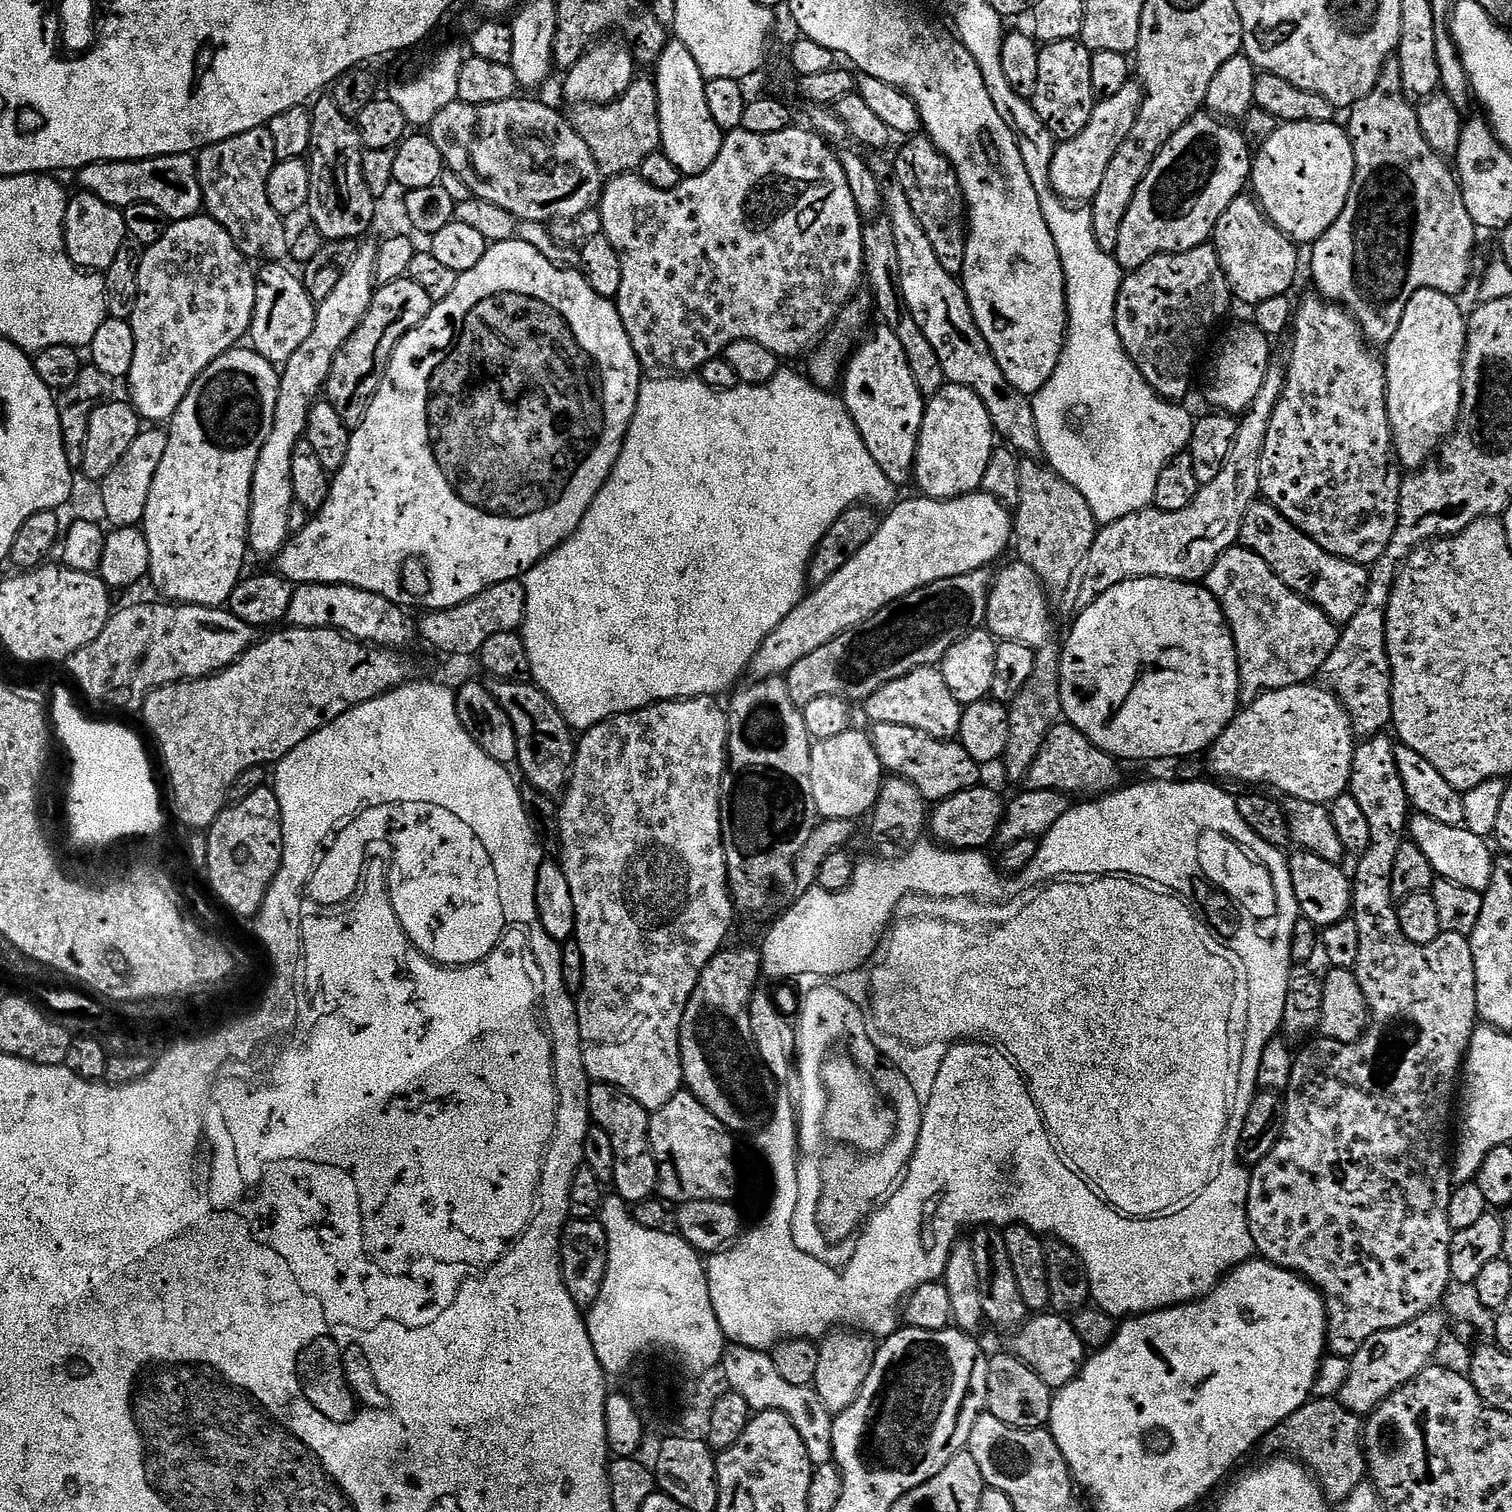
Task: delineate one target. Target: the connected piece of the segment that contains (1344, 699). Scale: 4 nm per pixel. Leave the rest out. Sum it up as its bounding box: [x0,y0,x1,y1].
[1322,553,1398,738]

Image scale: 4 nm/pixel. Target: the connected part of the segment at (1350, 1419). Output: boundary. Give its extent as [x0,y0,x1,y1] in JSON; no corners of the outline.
[1267,1399,1366,1505]

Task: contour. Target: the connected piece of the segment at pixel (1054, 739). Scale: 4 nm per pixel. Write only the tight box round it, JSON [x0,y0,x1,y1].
[1026,722,1121,794]

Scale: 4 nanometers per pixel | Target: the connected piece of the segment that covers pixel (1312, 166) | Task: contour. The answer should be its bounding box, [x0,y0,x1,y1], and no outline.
[1250,122,1356,246]

